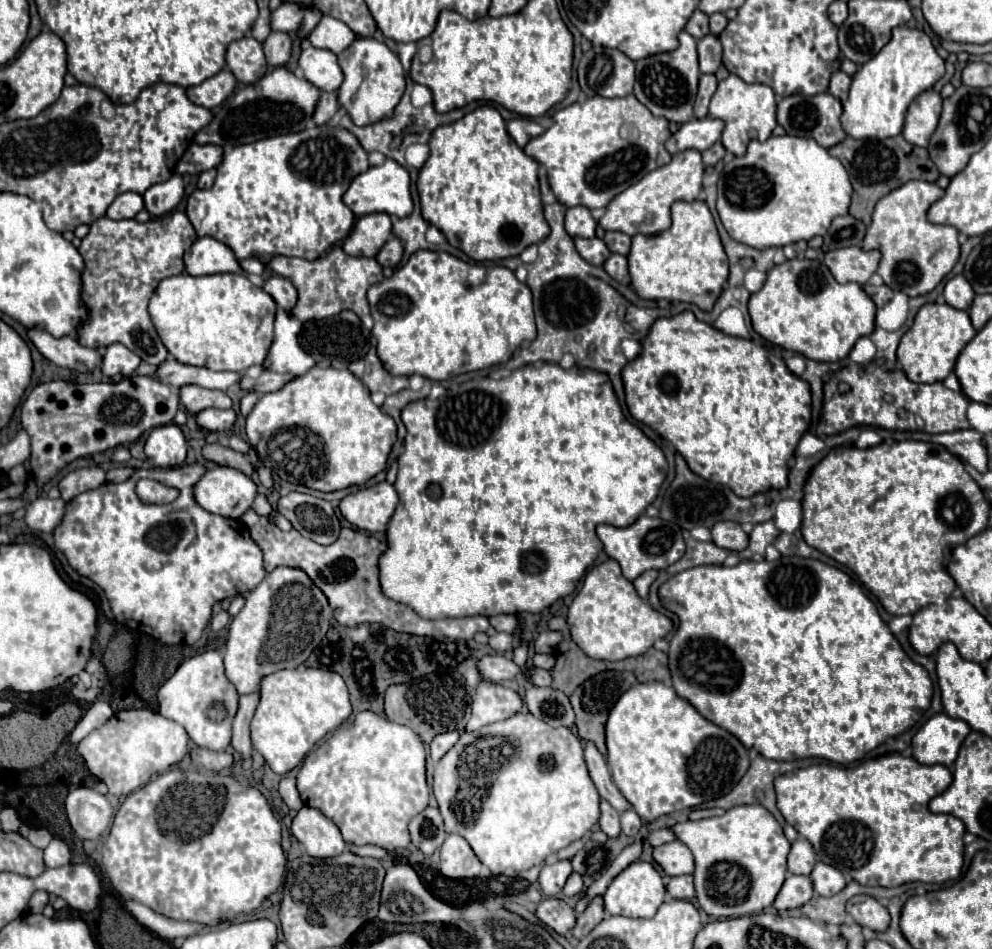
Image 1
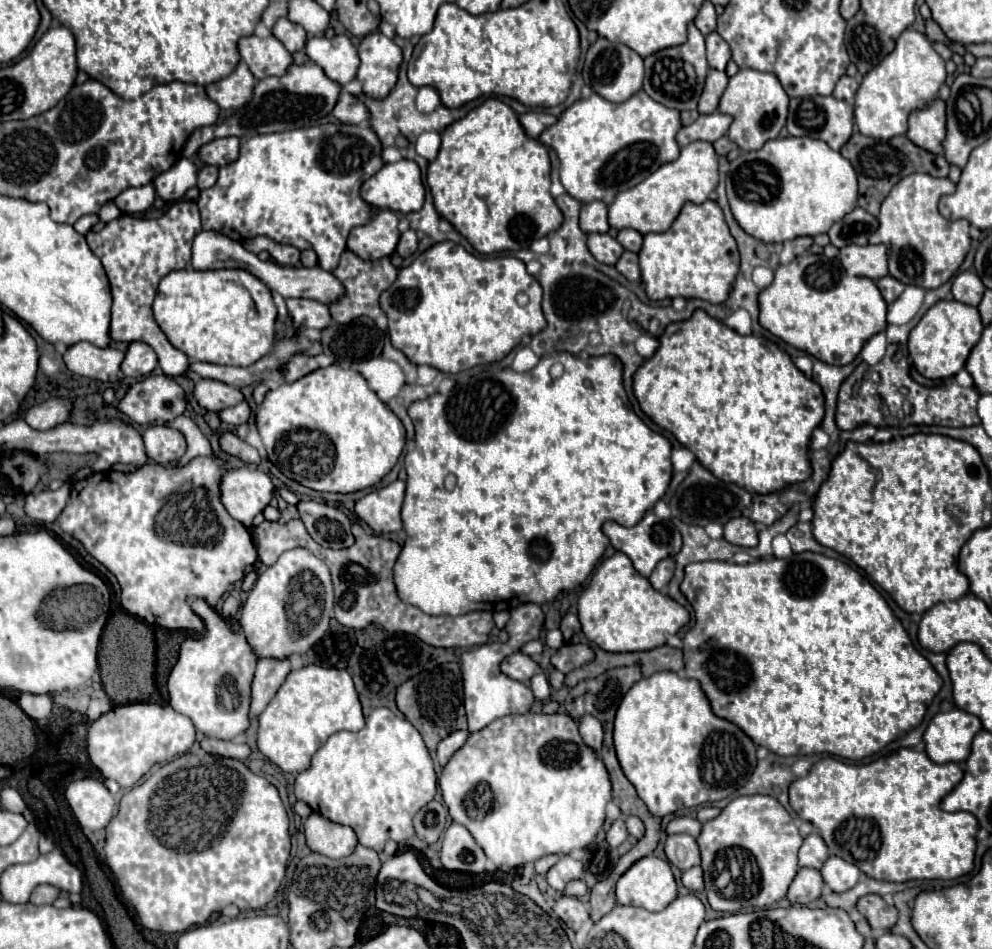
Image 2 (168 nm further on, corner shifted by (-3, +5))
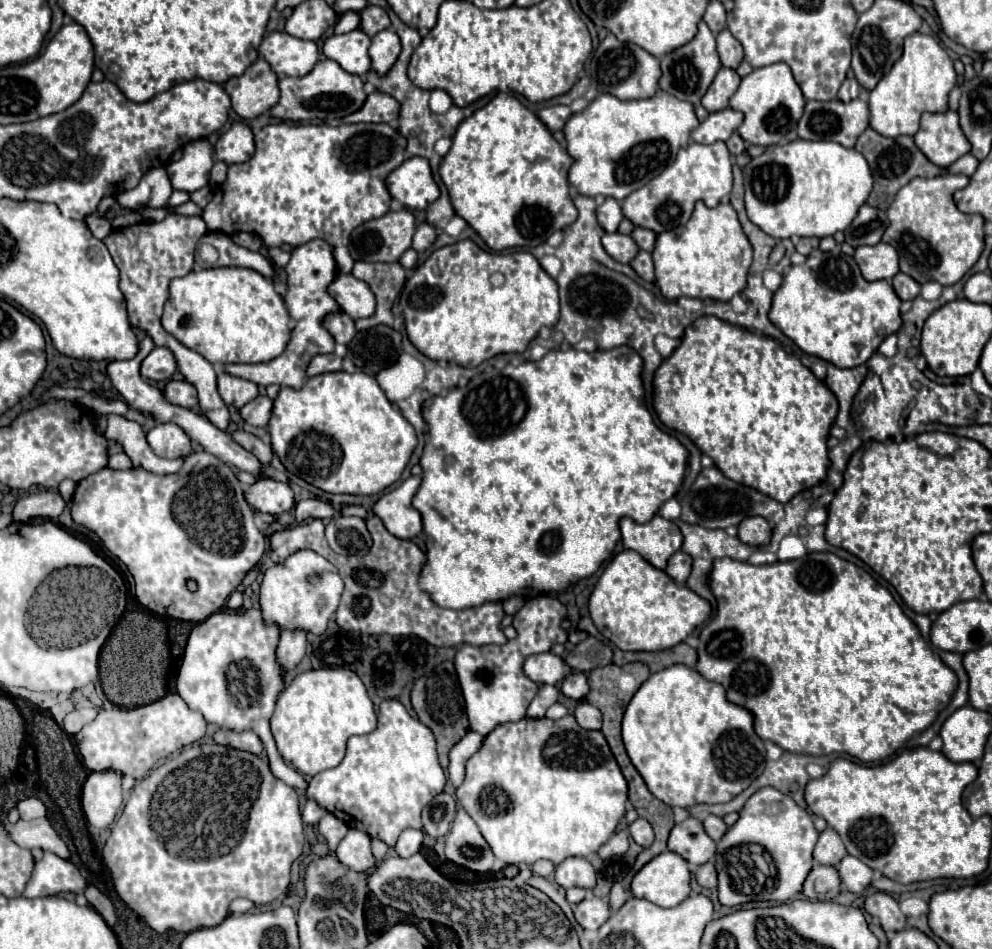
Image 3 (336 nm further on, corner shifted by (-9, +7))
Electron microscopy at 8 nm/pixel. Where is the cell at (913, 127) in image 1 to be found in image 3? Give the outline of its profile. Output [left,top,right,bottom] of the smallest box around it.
[915,110,971,168]

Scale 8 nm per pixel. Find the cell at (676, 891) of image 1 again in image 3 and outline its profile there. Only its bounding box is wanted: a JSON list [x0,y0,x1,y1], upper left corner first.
[695,862,717,888]

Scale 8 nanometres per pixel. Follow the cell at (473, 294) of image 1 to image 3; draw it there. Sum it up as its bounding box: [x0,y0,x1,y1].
[401,240,559,366]

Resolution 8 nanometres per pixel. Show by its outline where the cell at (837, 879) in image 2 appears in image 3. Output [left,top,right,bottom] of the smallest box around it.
[837,856,873,894]

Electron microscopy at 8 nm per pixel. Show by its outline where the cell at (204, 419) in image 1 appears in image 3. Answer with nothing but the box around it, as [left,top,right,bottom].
[241,396,273,428]

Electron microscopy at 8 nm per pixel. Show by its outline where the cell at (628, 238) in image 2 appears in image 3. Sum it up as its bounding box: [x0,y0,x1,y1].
[633,228,657,252]

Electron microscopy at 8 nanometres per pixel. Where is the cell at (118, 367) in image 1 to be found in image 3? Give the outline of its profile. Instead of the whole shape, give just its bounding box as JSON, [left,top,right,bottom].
[141,348,177,382]

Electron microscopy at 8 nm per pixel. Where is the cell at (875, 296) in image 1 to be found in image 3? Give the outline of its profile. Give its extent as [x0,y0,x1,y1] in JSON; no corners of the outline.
[891,272,921,300]

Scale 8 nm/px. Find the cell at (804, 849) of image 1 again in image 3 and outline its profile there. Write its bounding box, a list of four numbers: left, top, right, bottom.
[813,826,847,866]

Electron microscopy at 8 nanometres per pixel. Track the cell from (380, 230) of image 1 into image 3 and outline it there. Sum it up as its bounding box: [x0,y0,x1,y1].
[349,210,415,262]

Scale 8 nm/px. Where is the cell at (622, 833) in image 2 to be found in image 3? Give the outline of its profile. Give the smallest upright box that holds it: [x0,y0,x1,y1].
[599,832,629,858]

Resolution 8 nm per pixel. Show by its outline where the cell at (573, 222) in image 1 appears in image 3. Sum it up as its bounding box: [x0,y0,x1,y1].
[597,198,623,232]

